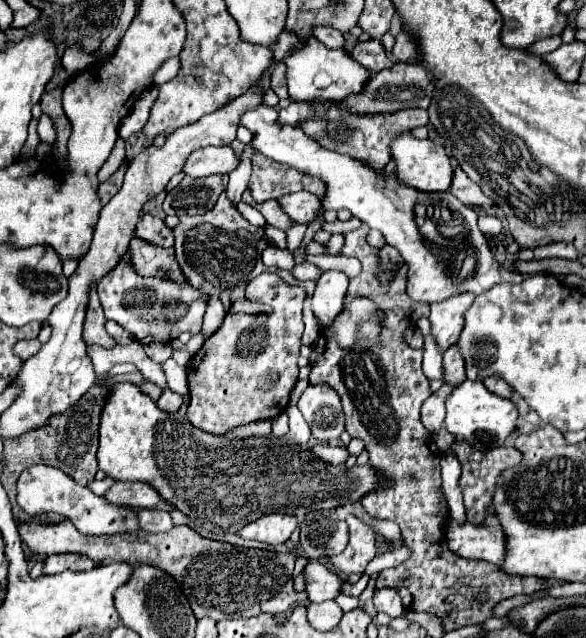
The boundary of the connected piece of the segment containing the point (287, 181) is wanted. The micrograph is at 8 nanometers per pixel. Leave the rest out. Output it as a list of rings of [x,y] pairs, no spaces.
[[[259,151],[251,155],[251,163],[253,163],[253,173],[247,189],[251,191],[257,203],[279,199],[281,195],[295,193],[295,191],[309,191],[317,197],[325,197],[327,189],[319,177],[301,173],[295,167],[289,167],[283,163],[277,163],[261,155]]]

